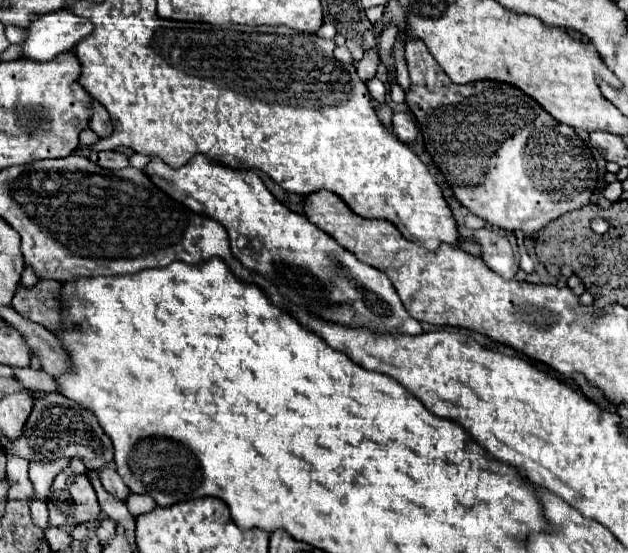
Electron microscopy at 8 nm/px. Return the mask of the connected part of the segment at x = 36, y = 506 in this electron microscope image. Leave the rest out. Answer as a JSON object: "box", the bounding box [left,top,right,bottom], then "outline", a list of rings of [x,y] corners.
{"box":[29,491,47,529],"outline":[[[33,491],[31,493],[31,501],[29,501],[29,511],[31,511],[31,517],[33,517],[33,523],[39,525],[41,529],[47,527],[47,505],[45,501],[39,499],[39,495]]]}

